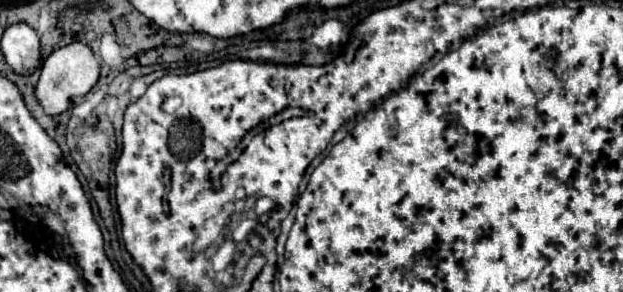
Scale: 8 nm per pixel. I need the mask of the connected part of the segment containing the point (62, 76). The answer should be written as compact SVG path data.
M71 42L67 46L57 48L45 62L41 68L41 76L35 88L35 96L39 100L39 104L43 106L45 114L57 116L61 112L65 112L75 96L85 96L97 82L99 78L99 62L95 58L95 54L91 52L91 48L83 42Z

